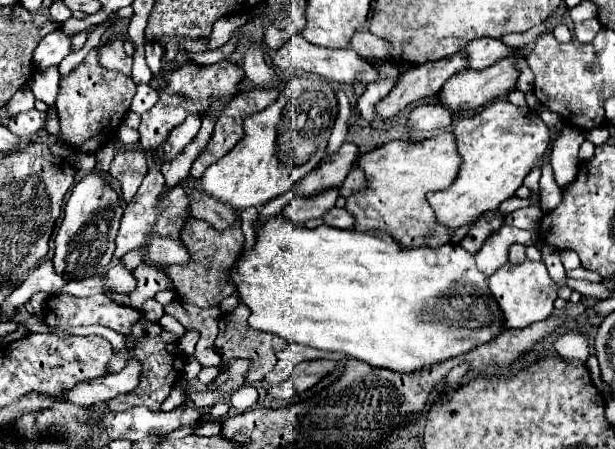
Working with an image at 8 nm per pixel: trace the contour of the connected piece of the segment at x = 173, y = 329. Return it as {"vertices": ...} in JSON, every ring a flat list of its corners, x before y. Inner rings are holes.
{"vertices":[[164,315,160,321,158,321,166,331,170,331,170,333,174,333,178,339,180,337,184,337,184,333,186,333,186,329,172,317,172,315]]}

